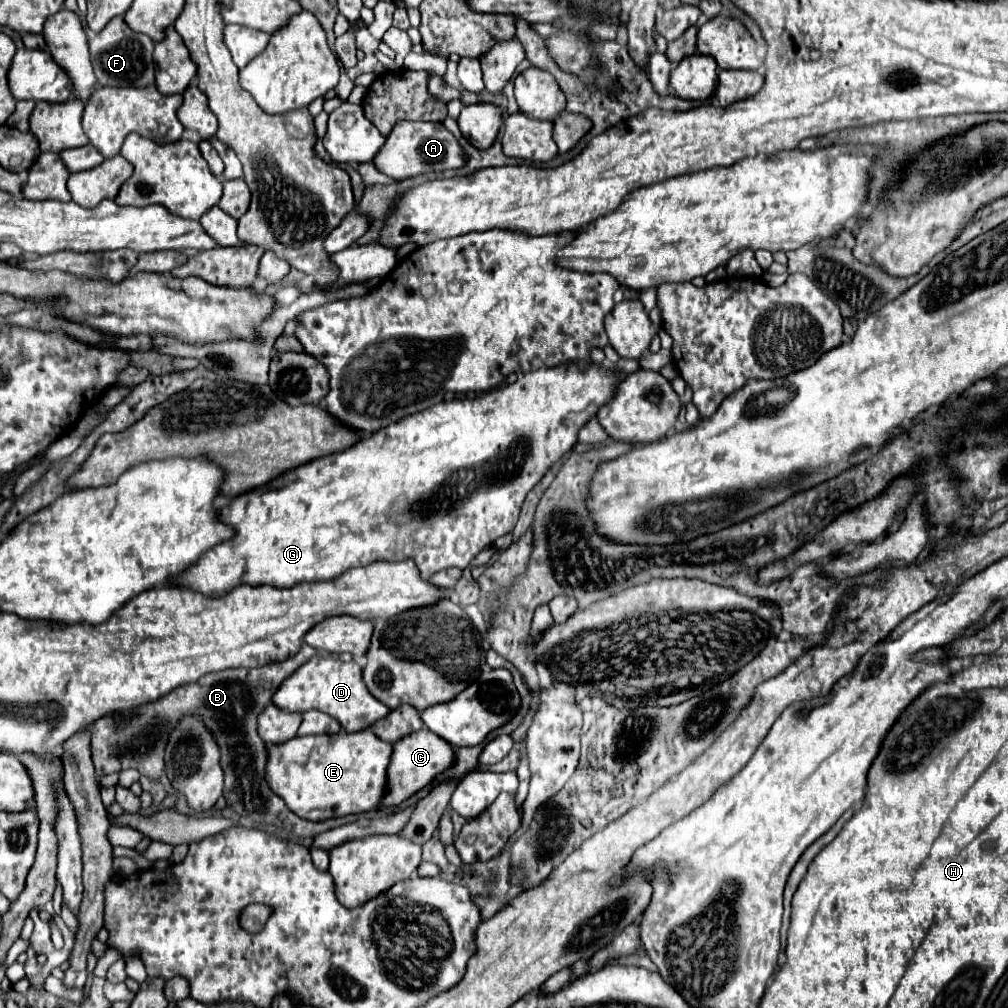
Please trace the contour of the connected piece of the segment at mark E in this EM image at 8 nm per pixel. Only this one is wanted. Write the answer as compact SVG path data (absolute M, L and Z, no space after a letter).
M371 729L337 735L295 737L275 745L267 757L267 783L295 815L325 821L351 813L377 809L385 785L393 745L383 743Z

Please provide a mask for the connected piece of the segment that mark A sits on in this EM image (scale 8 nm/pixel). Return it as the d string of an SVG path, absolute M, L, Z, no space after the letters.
M401 121L393 127L391 135L387 137L383 149L373 159L377 169L395 181L415 177L419 173L429 171L445 171L463 167L463 149L459 147L457 139L441 125L441 123L415 123L415 121Z

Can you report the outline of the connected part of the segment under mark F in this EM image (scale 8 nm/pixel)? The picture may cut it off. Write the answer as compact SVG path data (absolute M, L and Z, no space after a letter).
M123 17L111 19L107 27L89 41L89 45L91 45L91 57L93 57L93 67L95 67L99 85L147 87L155 81L153 41L147 35L129 29Z

